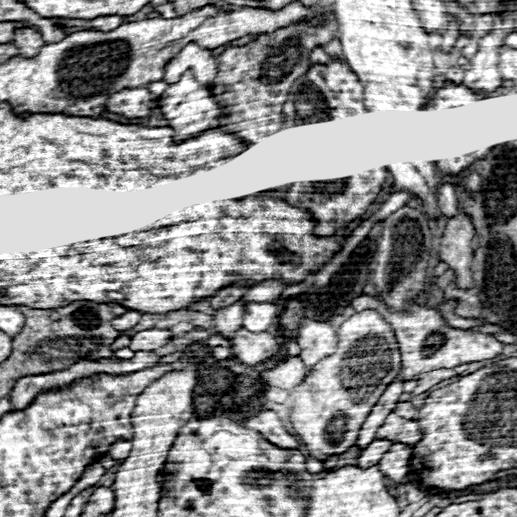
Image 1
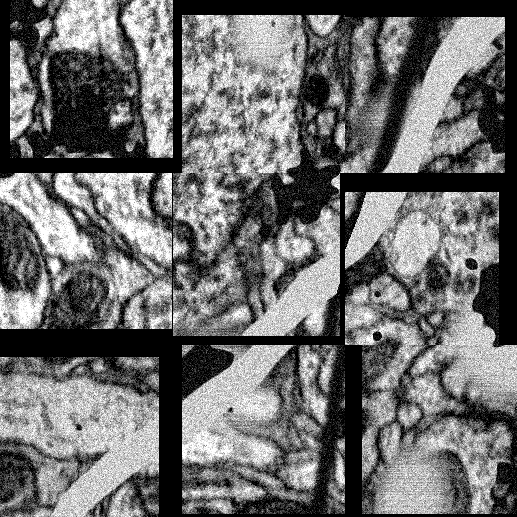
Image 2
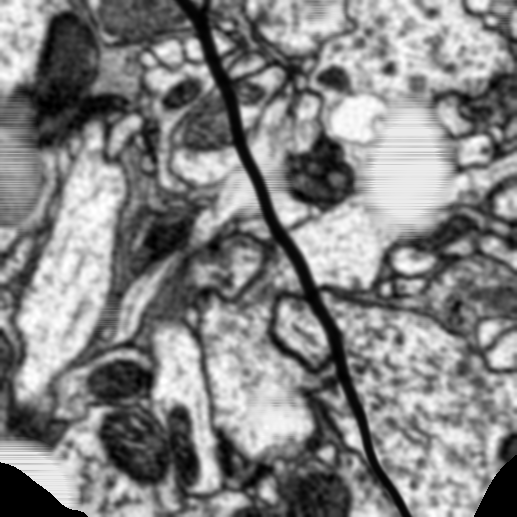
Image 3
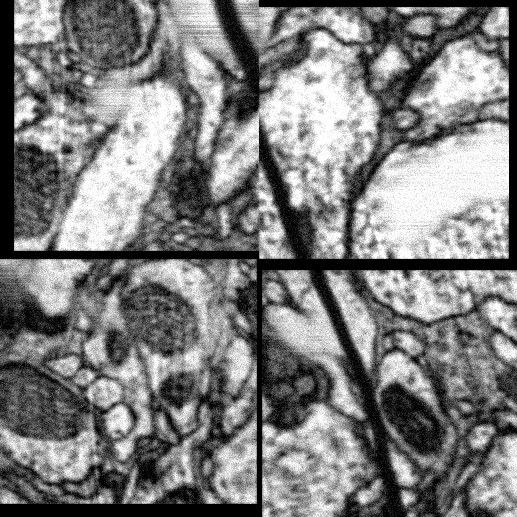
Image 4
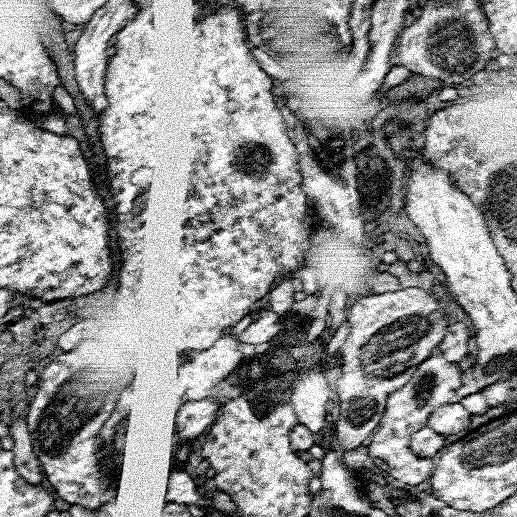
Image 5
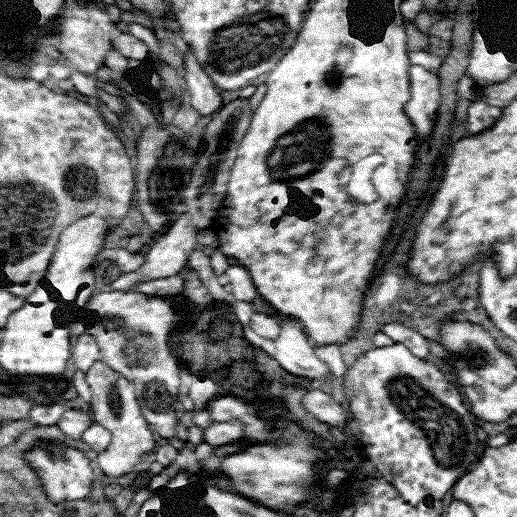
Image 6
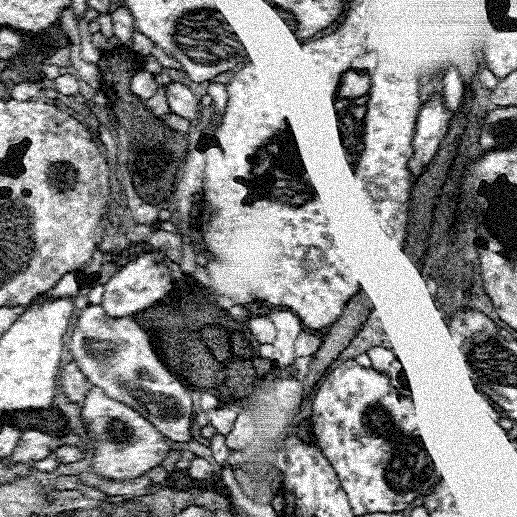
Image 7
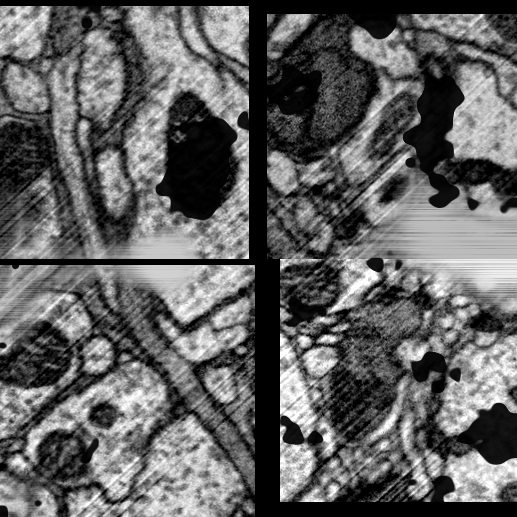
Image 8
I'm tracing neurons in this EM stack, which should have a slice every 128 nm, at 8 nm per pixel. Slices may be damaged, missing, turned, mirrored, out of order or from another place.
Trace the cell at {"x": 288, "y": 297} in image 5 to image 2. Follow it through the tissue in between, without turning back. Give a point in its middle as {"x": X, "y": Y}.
{"x": 297, "y": 250}

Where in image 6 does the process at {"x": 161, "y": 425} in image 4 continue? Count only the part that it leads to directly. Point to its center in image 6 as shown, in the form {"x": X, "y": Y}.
{"x": 167, "y": 455}

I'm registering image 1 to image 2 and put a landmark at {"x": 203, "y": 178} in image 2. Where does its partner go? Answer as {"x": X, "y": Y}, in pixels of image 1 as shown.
{"x": 182, "y": 230}

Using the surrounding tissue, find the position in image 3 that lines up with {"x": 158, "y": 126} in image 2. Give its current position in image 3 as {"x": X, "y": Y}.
{"x": 325, "y": 407}

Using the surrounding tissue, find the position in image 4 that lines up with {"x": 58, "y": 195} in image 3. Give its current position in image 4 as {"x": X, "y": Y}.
{"x": 66, "y": 199}

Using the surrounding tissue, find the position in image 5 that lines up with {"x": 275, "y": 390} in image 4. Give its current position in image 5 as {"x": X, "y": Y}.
{"x": 273, "y": 383}

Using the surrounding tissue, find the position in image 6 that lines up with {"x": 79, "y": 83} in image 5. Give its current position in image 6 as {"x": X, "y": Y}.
{"x": 438, "y": 83}

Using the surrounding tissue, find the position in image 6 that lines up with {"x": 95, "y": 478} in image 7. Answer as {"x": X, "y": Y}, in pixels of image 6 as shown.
{"x": 104, "y": 464}

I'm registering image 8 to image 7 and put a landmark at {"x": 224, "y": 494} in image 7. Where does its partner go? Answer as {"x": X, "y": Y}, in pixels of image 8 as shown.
{"x": 307, "y": 246}

